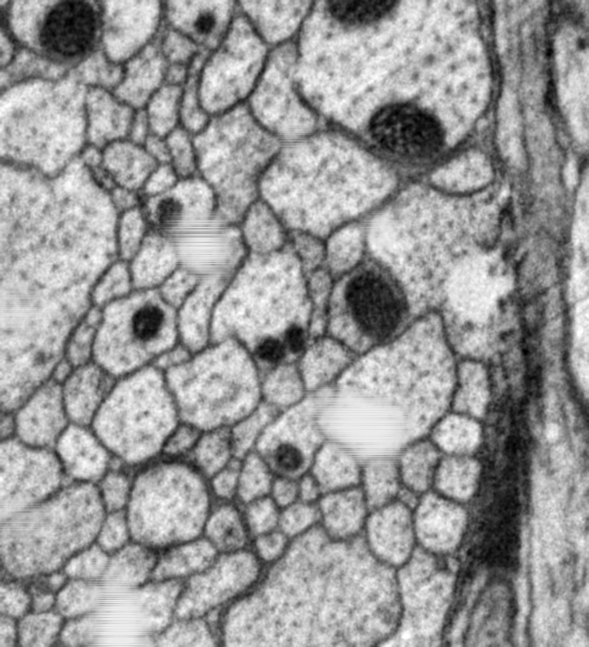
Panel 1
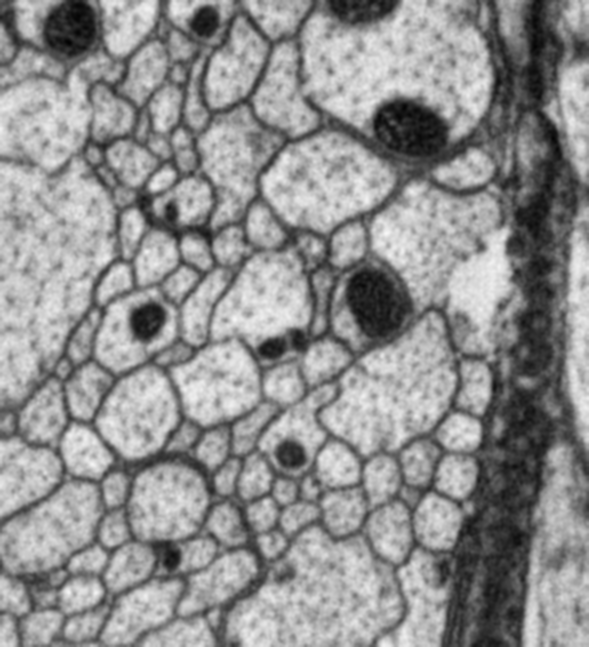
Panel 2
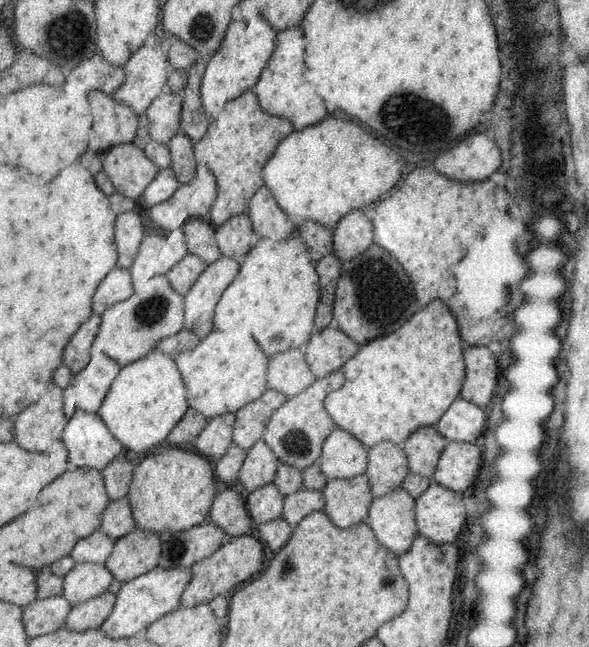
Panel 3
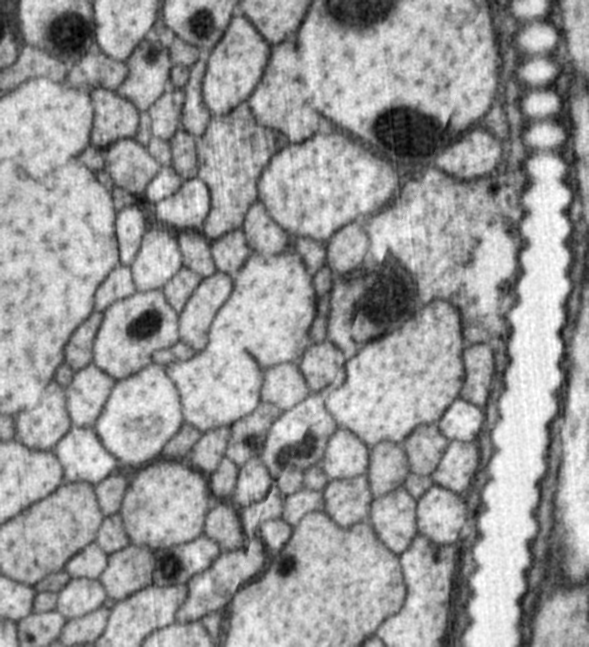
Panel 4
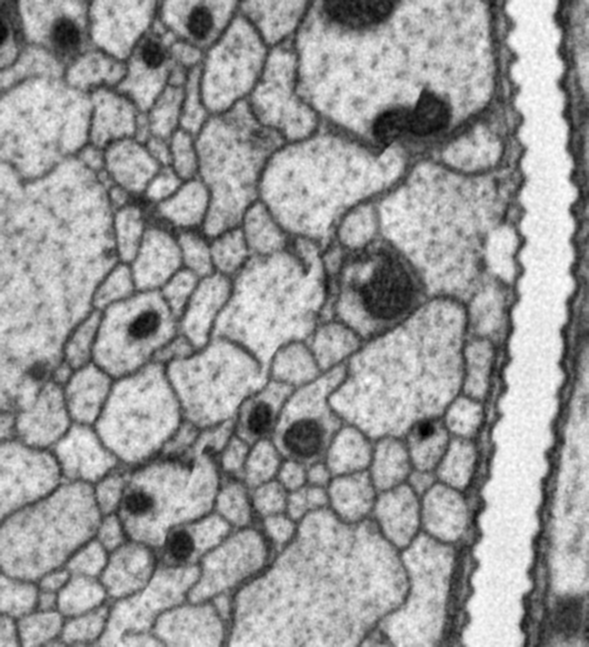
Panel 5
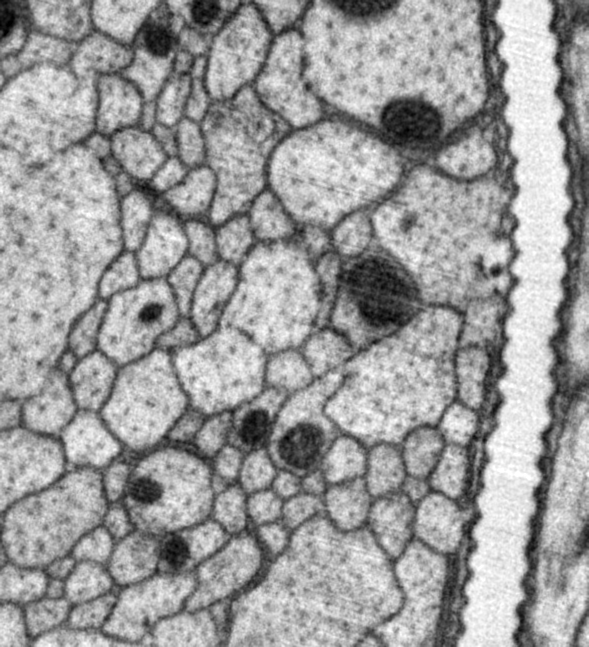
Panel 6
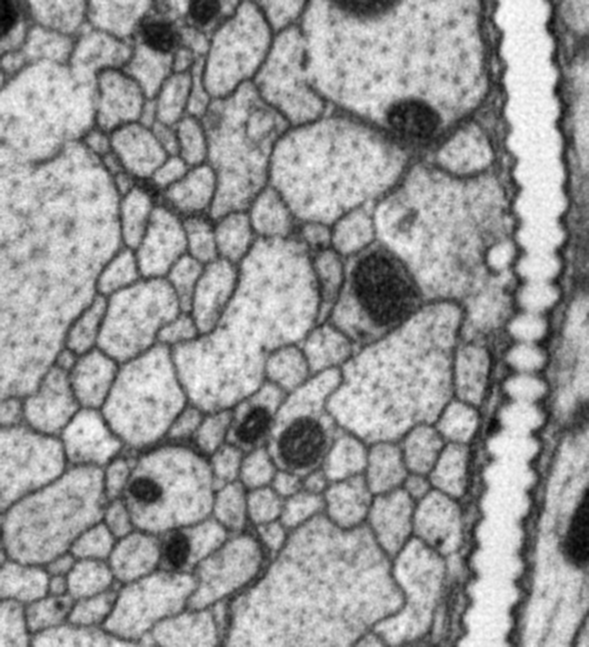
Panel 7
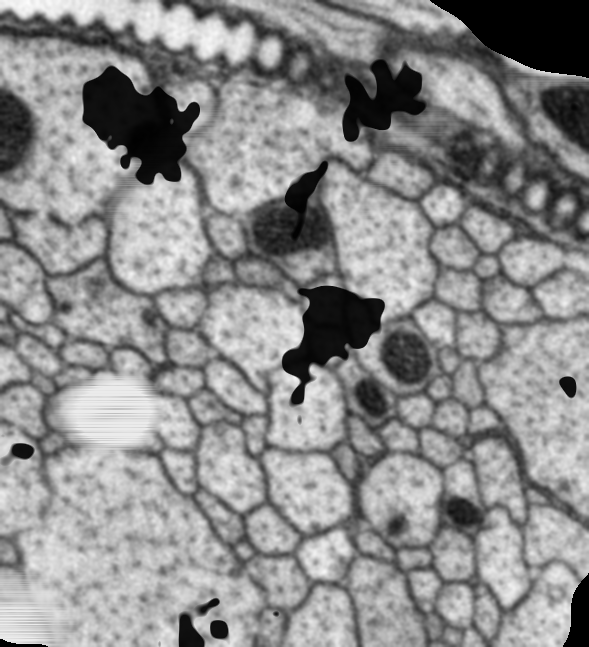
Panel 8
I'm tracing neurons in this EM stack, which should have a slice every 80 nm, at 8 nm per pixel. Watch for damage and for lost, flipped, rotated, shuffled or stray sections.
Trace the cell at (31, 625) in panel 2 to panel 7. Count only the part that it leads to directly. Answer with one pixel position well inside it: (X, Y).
(50, 611)

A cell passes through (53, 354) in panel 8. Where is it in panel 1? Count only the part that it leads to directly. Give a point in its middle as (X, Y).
(163, 108)

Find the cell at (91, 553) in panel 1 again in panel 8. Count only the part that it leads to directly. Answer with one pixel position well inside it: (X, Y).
(424, 585)

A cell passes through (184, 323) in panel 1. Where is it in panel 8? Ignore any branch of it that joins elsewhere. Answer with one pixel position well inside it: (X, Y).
(226, 381)

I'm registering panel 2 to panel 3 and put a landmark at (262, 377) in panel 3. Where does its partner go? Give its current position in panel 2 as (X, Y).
(259, 386)

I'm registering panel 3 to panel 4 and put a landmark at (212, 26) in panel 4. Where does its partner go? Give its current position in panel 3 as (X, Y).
(212, 27)

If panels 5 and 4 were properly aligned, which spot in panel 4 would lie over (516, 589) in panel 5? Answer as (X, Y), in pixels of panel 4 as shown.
(514, 591)

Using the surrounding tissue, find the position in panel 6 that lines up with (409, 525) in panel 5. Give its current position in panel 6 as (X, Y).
(404, 535)

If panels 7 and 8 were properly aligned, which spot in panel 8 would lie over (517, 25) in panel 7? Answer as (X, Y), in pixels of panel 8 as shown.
(94, 9)

